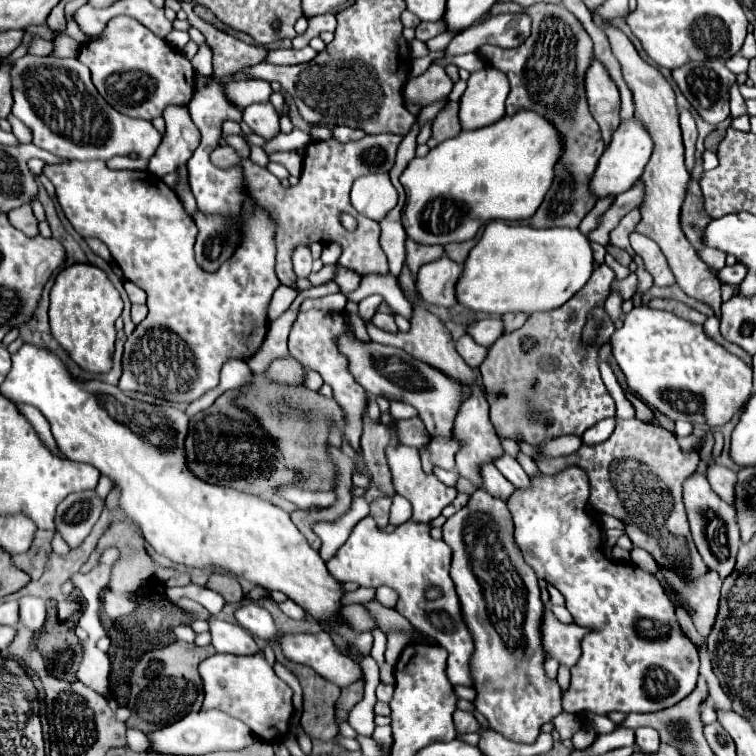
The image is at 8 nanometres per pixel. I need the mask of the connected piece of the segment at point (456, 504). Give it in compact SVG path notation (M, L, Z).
M458 493L456 499L442 511L442 515L444 515L444 517L450 517L450 515L454 515L456 511L460 511L466 503L468 503L468 495L466 495L466 493Z

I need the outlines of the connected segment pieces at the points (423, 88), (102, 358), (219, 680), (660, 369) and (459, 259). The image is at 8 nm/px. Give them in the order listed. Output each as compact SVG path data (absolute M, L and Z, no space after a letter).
M430 65L420 77L410 79L404 85L404 101L410 105L432 105L450 95L452 79L440 69L440 65Z
M76 263L62 269L54 281L50 291L50 329L52 337L60 343L60 347L70 355L70 359L88 373L110 373L112 371L112 357L114 357L114 341L116 341L116 327L114 321L122 313L122 299L108 275L98 269L96 265Z
M264 653L258 655L212 655L200 663L206 709L220 709L242 719L258 739L278 743L288 735L292 709L292 689L274 673Z
M634 307L634 309L624 317L624 325L622 325L620 329L616 329L614 335L612 335L612 351L614 351L614 357L616 357L622 373L626 375L628 387L630 387L634 393L642 395L644 401L646 401L650 407L656 407L660 413L672 417L672 421L682 419L682 421L690 421L690 423L706 423L706 425L710 425L710 429L718 429L718 427L722 427L724 423L728 423L728 421L742 409L742 405L748 401L748 397L752 395L752 371L750 371L750 367L746 367L746 363L744 363L742 359L738 359L736 355L728 353L728 351L722 349L718 343L714 343L710 337L706 337L702 325L692 325L690 321L684 321L684 319L680 319L680 317L676 317L674 313L668 313L668 311L656 311L656 309L650 309L650 307Z
M470 239L470 241L466 241L466 243L450 243L450 245L444 247L444 255L462 265L462 263L464 263L464 257L470 253L470 249L472 249L474 245L476 245L476 239Z

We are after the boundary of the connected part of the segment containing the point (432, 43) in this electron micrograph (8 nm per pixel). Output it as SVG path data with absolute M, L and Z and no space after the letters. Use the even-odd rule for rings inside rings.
M444 32L426 42L430 52L444 50L457 33Z

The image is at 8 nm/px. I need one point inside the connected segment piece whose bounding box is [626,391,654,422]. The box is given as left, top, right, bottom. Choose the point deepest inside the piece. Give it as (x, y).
(642, 411)

